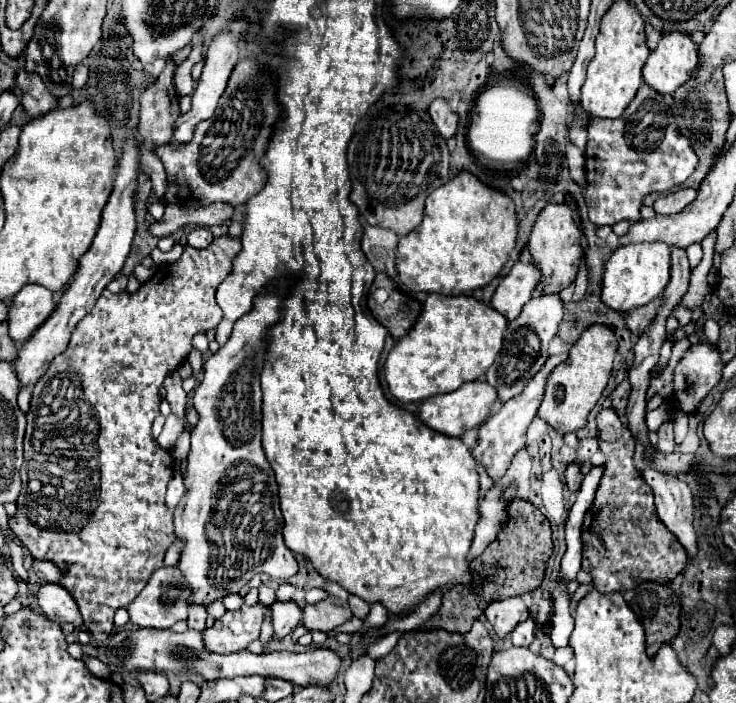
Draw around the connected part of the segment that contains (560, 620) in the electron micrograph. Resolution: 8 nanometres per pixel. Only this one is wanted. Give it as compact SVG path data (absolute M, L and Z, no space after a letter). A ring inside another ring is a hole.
M559 581L553 587L553 615L551 615L551 643L553 647L567 647L571 631L573 631L573 617L569 613L569 593L567 583L559 585Z

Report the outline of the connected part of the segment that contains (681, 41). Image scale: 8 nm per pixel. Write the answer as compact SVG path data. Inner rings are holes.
M665 33L643 67L643 81L661 95L671 95L691 77L697 57L697 45L689 35Z

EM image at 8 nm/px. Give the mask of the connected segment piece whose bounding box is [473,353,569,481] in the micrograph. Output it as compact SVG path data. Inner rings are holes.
M561 353L561 355L551 355L549 361L543 365L543 369L525 385L525 389L509 399L493 417L489 417L481 427L479 427L479 443L477 447L473 449L473 457L487 469L487 475L493 479L493 481L501 481L513 455L525 447L525 441L527 441L527 427L531 425L535 413L537 413L537 407L543 399L543 393L545 393L545 383L547 383L547 377L551 375L551 371L561 365L569 355L567 353Z

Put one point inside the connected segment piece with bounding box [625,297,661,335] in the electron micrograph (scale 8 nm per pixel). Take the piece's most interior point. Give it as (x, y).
(637, 320)

